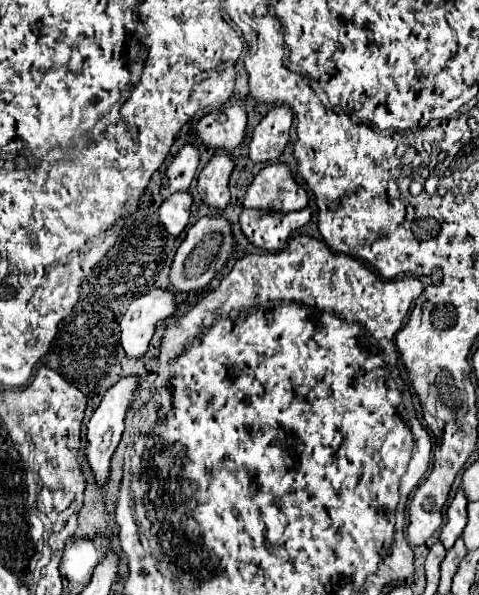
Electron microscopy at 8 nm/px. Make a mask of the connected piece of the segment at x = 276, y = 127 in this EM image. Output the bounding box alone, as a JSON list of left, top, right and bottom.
[248,105,292,163]

